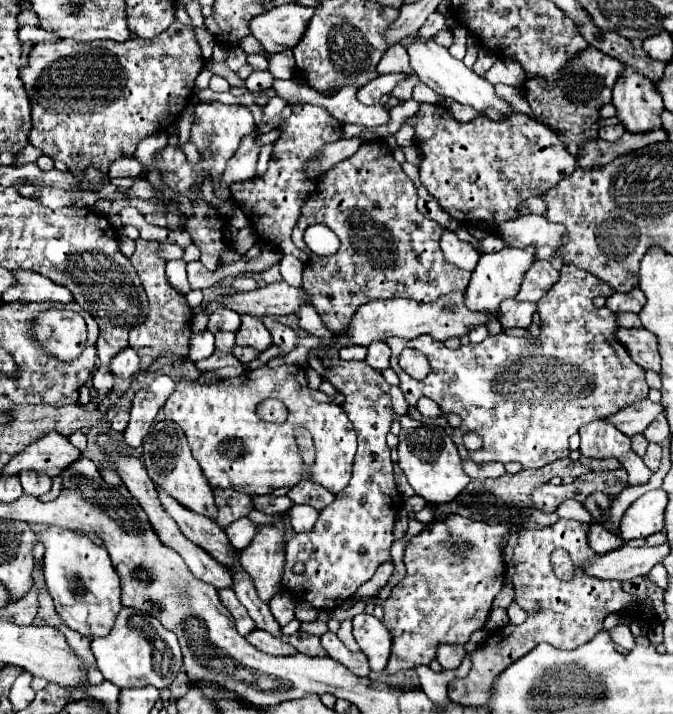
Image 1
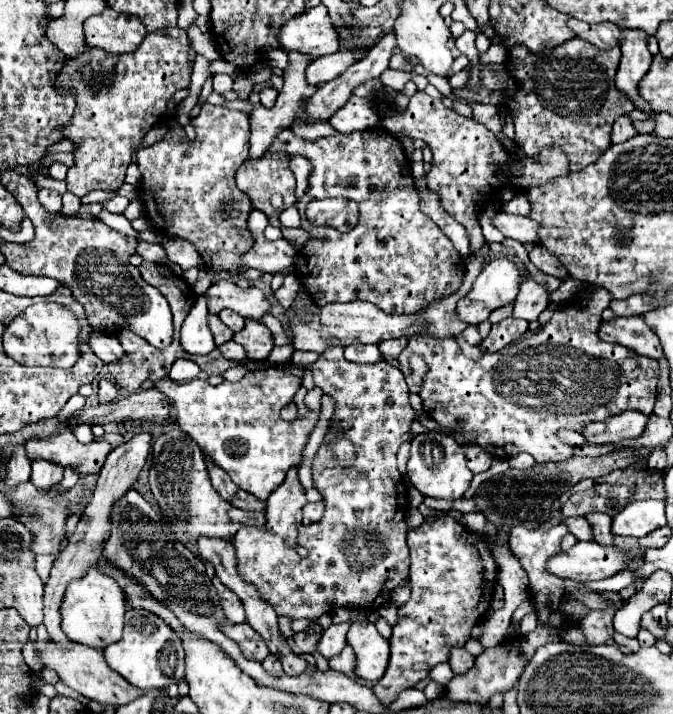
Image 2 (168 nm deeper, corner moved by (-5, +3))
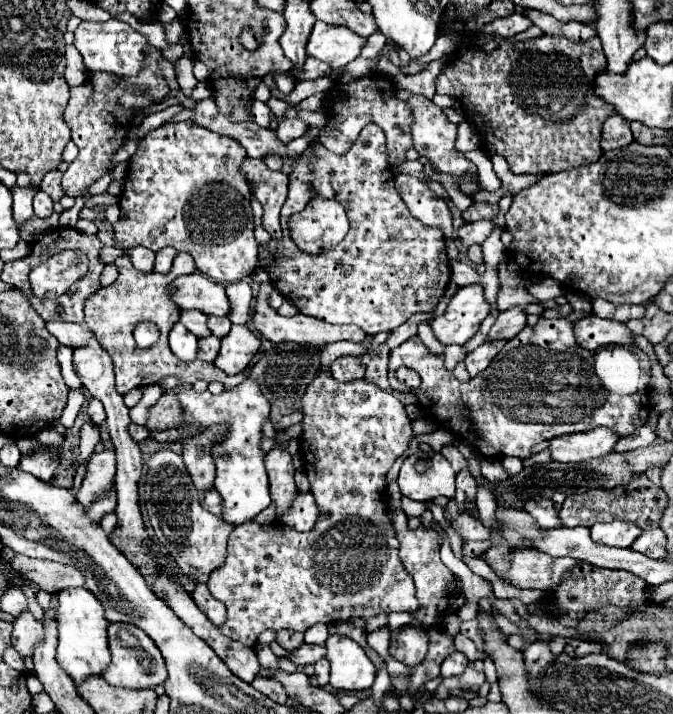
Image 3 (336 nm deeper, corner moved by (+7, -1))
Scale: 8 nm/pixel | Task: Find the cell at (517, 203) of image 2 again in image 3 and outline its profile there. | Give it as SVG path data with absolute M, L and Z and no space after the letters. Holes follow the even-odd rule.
M474 202L466 212L462 212L462 218L468 222L472 220L482 220L482 218L488 218L492 220L496 214L500 212L498 204L488 204L488 202Z

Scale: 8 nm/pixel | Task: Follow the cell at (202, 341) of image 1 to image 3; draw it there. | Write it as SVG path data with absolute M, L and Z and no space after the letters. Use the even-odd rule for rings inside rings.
M178 322L170 330L170 350L180 360L194 360L198 352L198 338Z

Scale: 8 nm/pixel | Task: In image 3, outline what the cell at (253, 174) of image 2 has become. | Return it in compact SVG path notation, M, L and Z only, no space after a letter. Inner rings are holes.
M246 158L242 162L242 174L248 180L248 186L256 200L264 208L262 226L274 240L282 240L280 228L280 208L286 200L288 176L284 172L270 170L262 160Z

